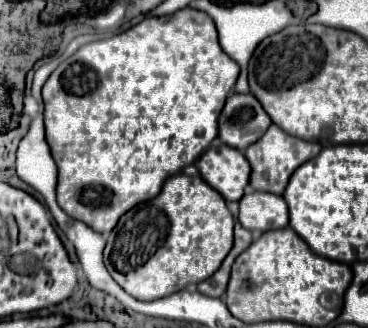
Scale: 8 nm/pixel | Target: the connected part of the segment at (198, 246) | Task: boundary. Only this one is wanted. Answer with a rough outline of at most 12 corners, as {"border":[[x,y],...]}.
{"border":[[200,176],[130,208],[104,248],[156,300],[212,276],[234,218]]}

